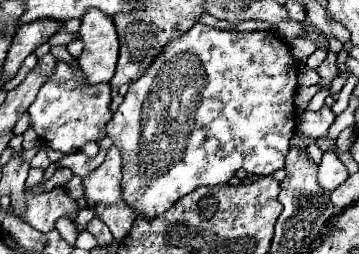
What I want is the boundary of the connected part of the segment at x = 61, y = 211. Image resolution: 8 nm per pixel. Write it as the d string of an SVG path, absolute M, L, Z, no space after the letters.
M56 186L50 194L26 192L24 200L26 210L22 220L40 232L50 232L58 218L70 216L76 210L76 202L60 186Z

